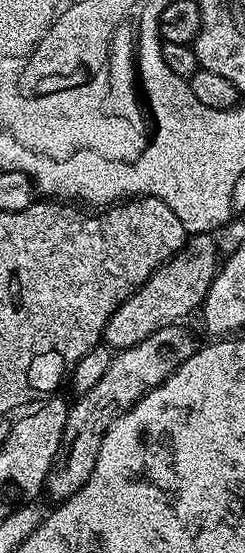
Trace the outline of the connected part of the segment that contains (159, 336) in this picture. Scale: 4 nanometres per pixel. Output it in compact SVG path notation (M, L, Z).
M171 325L150 335L150 339L142 339L142 343L134 347L119 350L113 356L106 375L102 375L102 380L91 391L79 394L76 402L71 402L60 450L44 480L44 489L53 497L53 502L64 501L79 491L86 479L90 479L94 463L98 463L98 451L110 426L123 413L133 409L150 390L158 388L194 352L191 335L180 328L184 327Z

